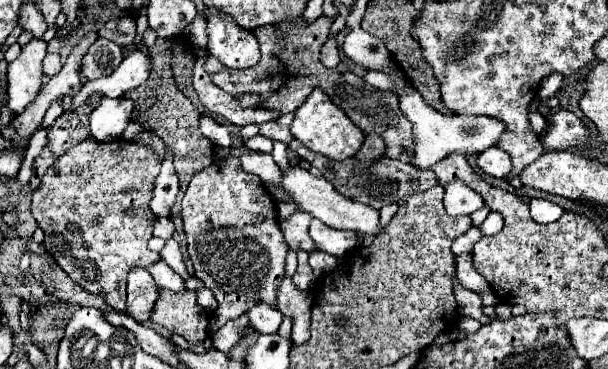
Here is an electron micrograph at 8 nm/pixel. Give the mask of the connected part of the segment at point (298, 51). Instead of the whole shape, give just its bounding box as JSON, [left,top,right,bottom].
[211,16,413,164]

